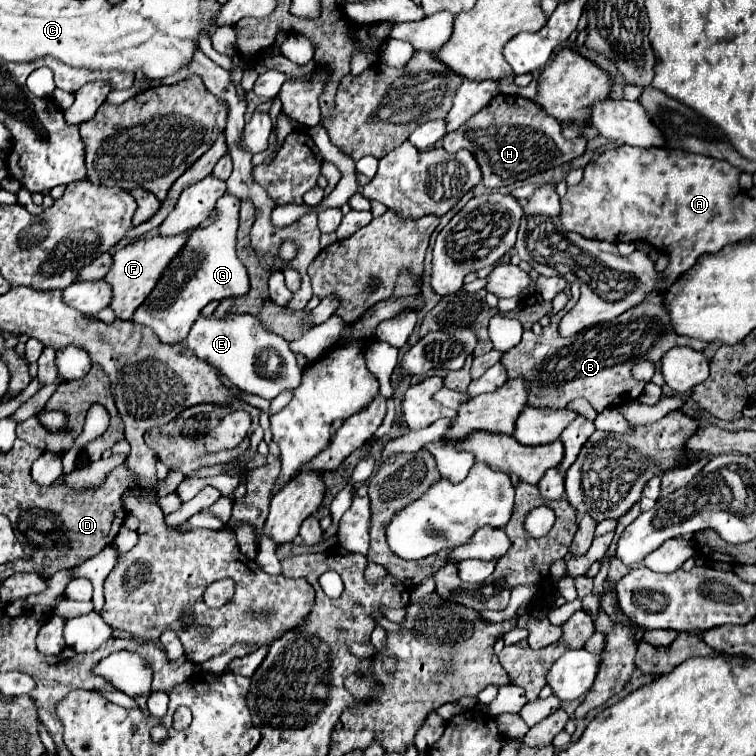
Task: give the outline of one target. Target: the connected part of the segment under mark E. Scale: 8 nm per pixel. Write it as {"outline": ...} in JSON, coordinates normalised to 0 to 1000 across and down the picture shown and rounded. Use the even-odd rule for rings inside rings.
{"outline":[[[303,415],[295,423],[276,418],[263,418],[261,426],[253,431],[247,444],[247,458],[274,481],[290,487],[316,516],[340,521],[351,529],[361,529],[377,516],[390,516],[393,508],[398,508],[398,487],[393,484],[390,468],[382,463],[382,452],[374,450],[366,442],[353,439],[340,418],[332,415]],[[364,463],[372,471],[372,495],[364,500],[356,500],[340,489],[340,476],[345,466]],[[377,487],[377,489],[374,489]]]}

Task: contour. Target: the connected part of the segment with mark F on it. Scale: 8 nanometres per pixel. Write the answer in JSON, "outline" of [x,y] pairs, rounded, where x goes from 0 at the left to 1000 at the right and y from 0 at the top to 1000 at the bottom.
{"outline":[[[242,307],[234,312],[202,312],[197,317],[181,317],[181,320],[173,320],[171,325],[165,325],[149,336],[149,349],[147,349],[147,354],[136,370],[149,384],[147,407],[149,407],[155,421],[173,423],[176,413],[187,405],[187,399],[194,394],[194,389],[205,381],[218,352],[229,344],[229,339],[247,320],[247,310],[250,307]]]}

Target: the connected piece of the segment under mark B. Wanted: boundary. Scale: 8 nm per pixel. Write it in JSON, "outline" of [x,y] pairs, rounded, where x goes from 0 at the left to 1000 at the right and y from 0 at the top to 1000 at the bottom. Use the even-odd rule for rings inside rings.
{"outline":[[[759,373],[755,376],[755,392],[749,405],[729,421],[726,431],[718,434],[716,444],[705,444],[705,439],[692,439],[689,452],[671,463],[663,474],[663,481],[671,489],[671,503],[689,497],[694,503],[694,513],[697,513],[697,537],[705,540],[747,540],[755,529],[761,526],[776,526],[782,532],[782,537],[790,545],[798,545],[798,540],[803,537],[819,537],[819,534],[829,534],[835,529],[843,529],[851,521],[853,505],[843,505],[835,497],[835,487],[837,481],[848,479],[848,476],[861,476],[866,481],[866,497],[861,505],[877,511],[877,497],[874,497],[874,471],[893,460],[893,458],[911,458],[917,463],[930,463],[935,455],[933,452],[922,452],[917,447],[906,447],[906,444],[896,444],[890,439],[890,434],[885,431],[885,418],[882,410],[877,405],[877,392],[872,386],[861,386],[848,402],[832,407],[829,413],[824,413],[821,418],[800,426],[800,429],[787,429],[782,434],[774,434],[753,447],[742,447],[738,440],[738,427],[742,421],[761,405],[761,399],[767,393],[767,376]]]}

